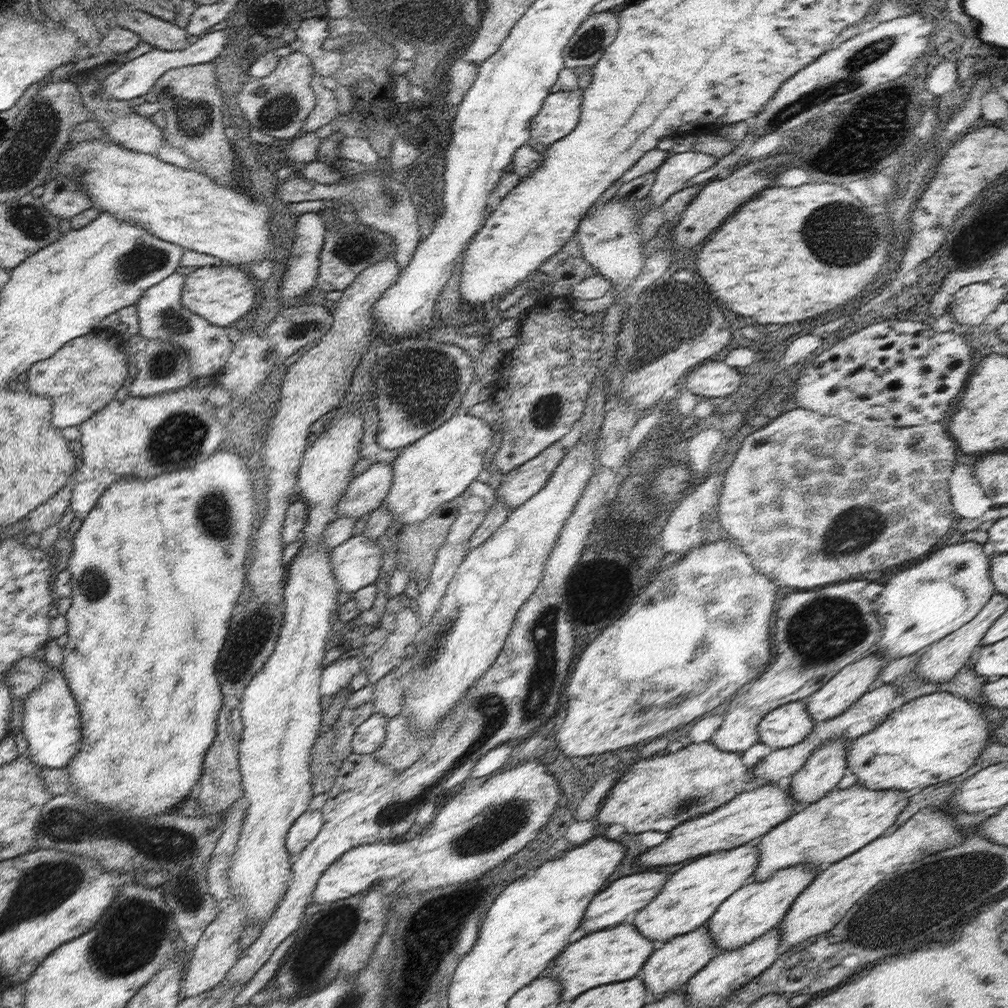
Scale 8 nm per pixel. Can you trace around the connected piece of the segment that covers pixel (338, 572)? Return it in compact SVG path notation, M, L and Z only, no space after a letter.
M363 533L352 535L333 548L329 561L340 591L353 594L368 584L374 584L384 563L382 554L384 551L376 540L366 538Z

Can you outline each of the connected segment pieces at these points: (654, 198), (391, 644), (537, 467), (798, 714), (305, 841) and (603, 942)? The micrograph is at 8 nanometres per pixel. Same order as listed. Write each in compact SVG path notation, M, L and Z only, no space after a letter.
M694 150L674 153L657 168L656 181L647 194L650 208L663 205L667 198L685 187L690 178L708 170L718 161L716 156Z
M402 607L397 613L395 628L388 634L384 644L372 656L367 670L367 683L376 684L385 674L395 670L406 659L406 648L415 642L414 635L421 629L417 612Z
M556 441L532 460L510 470L504 482L496 489L496 496L500 497L510 510L530 500L546 486L546 481L554 475L554 470L562 462L566 451L560 441Z
M807 700L784 704L769 712L758 725L759 742L772 749L794 746L810 734L814 719L806 708Z
M307 810L294 822L286 838L286 849L292 863L316 839L323 822L321 811Z
M616 926L612 930L602 930L588 934L586 938L578 940L576 944L570 944L556 960L554 970L548 970L550 978L558 978L562 984L561 1000L574 1000L582 992L610 982L622 982L628 978L634 978L636 972L640 972L642 964L650 958L654 948L658 948L648 938L642 938L642 934L634 926Z

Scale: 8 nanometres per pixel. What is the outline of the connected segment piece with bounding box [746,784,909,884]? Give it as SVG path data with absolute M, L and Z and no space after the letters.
M854 784L846 790L832 790L828 796L803 806L802 812L795 812L764 835L757 845L757 869L746 884L768 880L778 870L789 866L805 864L815 869L830 866L887 834L908 804L909 797L902 790L868 790L862 784Z

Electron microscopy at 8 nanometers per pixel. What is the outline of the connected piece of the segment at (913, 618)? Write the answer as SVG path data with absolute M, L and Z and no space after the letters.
M964 542L964 544L954 544L954 546L944 546L942 550L934 552L932 556L928 556L926 560L910 566L908 570L892 576L886 584L884 584L884 589L879 594L878 599L875 601L875 611L876 618L884 616L883 620L886 620L884 624L883 632L881 633L881 639L877 642L878 649L875 651L879 655L886 655L893 659L900 658L901 656L908 656L910 654L917 653L918 650L925 650L925 646L932 645L934 642L938 642L941 638L948 636L951 632L958 630L961 626L964 626L967 622L972 621L979 612L986 606L986 603L991 599L991 596L994 596L994 593L997 592L994 583L992 582L990 576L991 569L991 557L984 553L984 548L982 544L976 544L976 542Z

